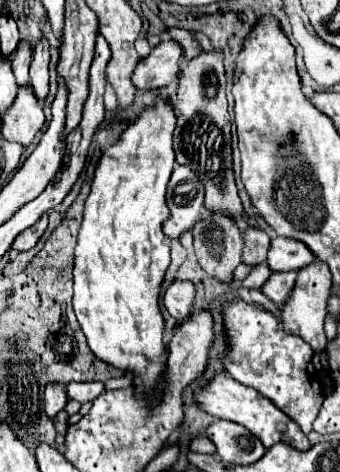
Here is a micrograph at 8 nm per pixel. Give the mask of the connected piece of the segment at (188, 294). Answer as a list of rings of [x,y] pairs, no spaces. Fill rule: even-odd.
[[[174,281],[164,295],[164,305],[172,317],[184,321],[194,309],[196,287],[192,281]]]

